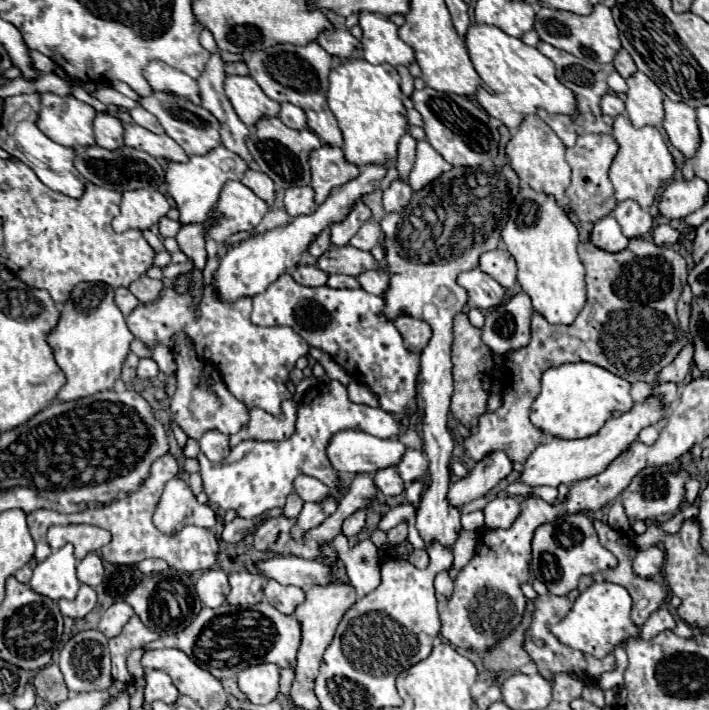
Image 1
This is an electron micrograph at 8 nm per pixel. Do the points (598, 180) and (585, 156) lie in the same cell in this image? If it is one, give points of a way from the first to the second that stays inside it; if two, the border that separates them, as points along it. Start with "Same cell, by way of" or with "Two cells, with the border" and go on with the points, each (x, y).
Same cell, by way of (595, 166)

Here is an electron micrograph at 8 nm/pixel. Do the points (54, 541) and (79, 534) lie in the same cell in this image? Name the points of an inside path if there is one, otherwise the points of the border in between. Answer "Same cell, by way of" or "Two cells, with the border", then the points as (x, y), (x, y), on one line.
Same cell, by way of (56, 535)

